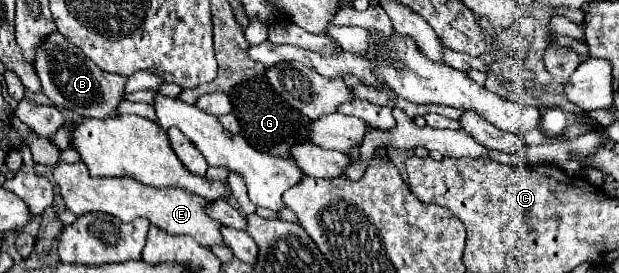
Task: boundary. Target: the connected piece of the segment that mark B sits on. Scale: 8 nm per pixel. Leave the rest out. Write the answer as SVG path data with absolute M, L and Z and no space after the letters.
M58 31L52 33L40 45L40 51L36 51L36 71L42 83L42 91L48 95L48 99L56 103L56 107L76 117L94 117L94 119L114 117L120 101L124 101L126 77L102 71Z

